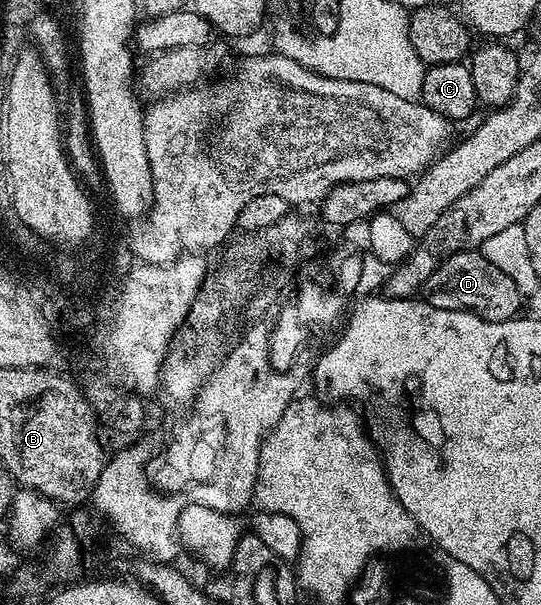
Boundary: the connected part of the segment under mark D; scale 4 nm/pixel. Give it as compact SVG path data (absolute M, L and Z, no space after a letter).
M466 249L460 253L449 255L429 275L423 284L422 296L433 307L442 309L466 309L468 313L475 313L485 321L505 321L520 312L519 304L525 301L517 283L500 271L481 251Z

